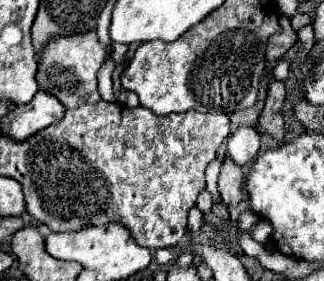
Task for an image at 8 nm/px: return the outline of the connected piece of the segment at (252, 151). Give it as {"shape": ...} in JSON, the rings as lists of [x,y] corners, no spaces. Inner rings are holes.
{"shape":[[[241,127],[229,137],[227,153],[237,165],[247,165],[257,157],[261,145],[261,133],[255,127]]]}

